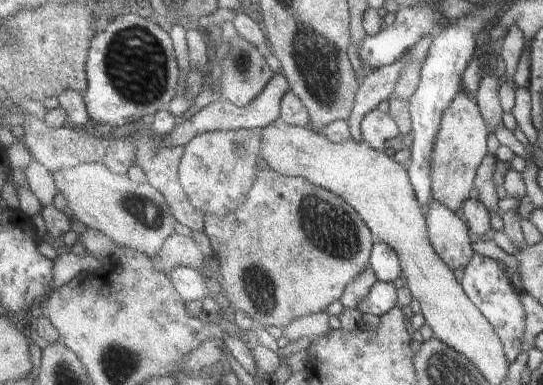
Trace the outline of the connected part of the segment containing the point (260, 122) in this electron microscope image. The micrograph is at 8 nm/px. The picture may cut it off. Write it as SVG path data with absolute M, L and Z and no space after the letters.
M283 73L275 74L266 88L255 98L246 108L238 108L233 102L221 97L219 100L210 103L208 106L200 109L190 120L186 119L184 124L180 123L174 127L174 130L163 136L163 144L166 147L185 147L192 142L195 136L212 131L233 131L236 129L254 129L261 131L270 125L280 121L281 102L284 95L291 90L290 83Z

